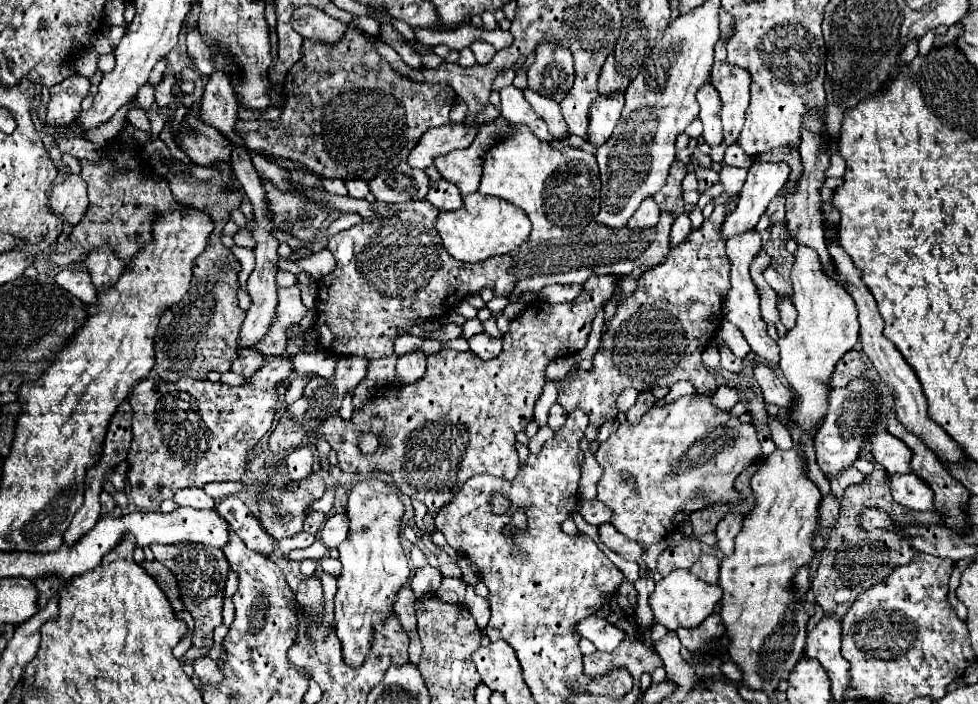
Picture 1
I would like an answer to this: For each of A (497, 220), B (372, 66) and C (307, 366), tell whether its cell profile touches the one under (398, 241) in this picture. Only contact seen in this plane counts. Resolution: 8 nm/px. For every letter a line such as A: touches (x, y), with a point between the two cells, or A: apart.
A: touches (452, 255)
B: apart
C: touches (327, 353)

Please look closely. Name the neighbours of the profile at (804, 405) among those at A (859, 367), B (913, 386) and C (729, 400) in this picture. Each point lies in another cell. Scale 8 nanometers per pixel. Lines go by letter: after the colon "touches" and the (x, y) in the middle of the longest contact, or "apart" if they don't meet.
A: touches (836, 365)
B: touches (855, 305)
C: apart

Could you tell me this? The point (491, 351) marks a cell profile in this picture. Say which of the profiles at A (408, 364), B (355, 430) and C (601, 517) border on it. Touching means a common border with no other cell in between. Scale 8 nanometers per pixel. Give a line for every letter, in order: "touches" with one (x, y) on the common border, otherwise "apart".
A: apart
B: touches (488, 359)
C: apart

